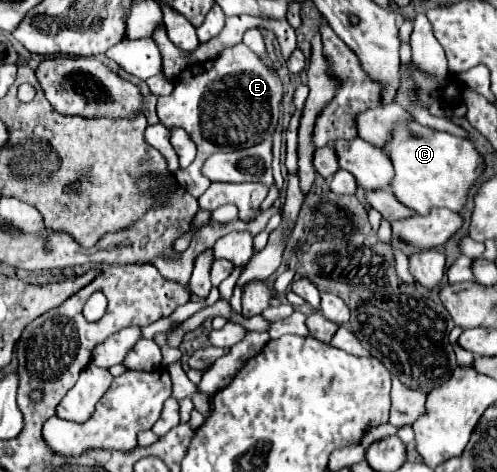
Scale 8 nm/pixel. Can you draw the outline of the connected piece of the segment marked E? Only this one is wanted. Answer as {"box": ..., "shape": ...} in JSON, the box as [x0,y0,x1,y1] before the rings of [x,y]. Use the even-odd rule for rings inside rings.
{"box":[157,43,283,199],"shape":[[[243,43],[225,49],[215,59],[189,65],[175,77],[173,85],[171,95],[159,97],[157,115],[167,129],[185,129],[197,145],[195,161],[175,173],[181,187],[197,199],[211,185],[201,173],[209,155],[253,147],[275,133],[281,121],[283,85],[279,75]]]}

